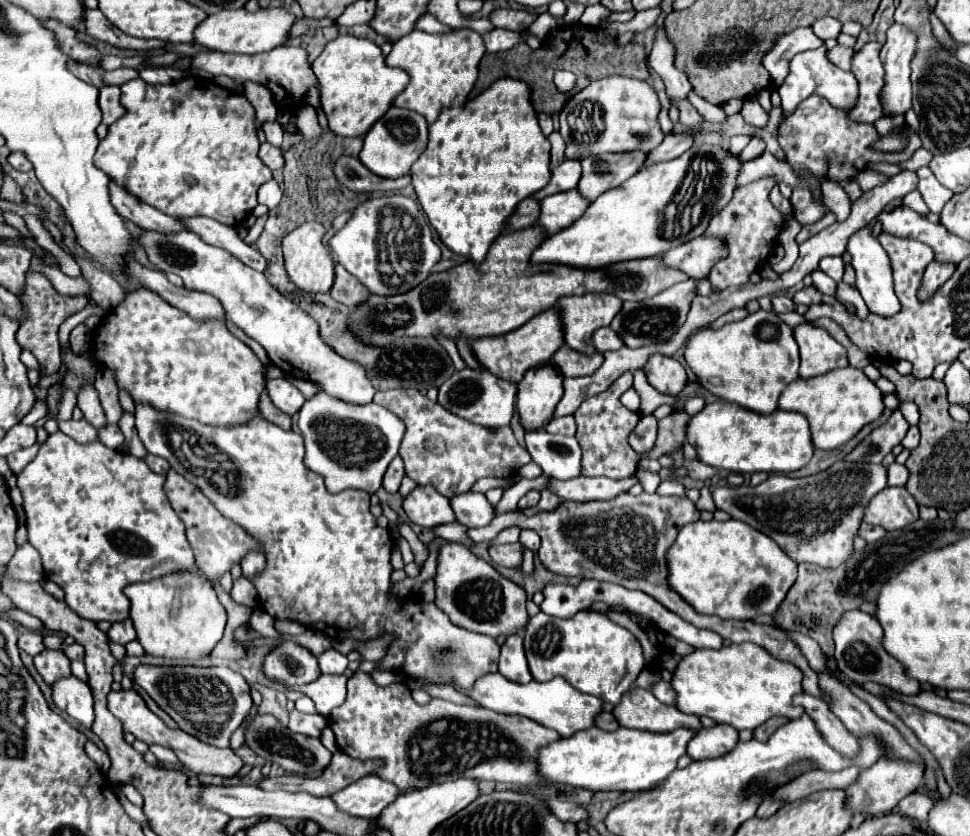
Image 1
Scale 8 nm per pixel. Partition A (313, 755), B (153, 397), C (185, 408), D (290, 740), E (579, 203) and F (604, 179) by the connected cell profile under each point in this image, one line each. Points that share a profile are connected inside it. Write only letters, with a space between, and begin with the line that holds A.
A D
B C
E
F

